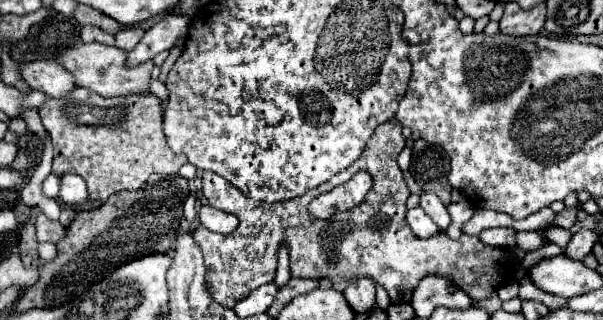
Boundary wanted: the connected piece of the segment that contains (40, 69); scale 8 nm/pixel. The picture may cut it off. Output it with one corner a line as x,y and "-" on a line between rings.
54,60
18,62
20,74
32,90
40,90
52,98
64,98
76,86
70,72

